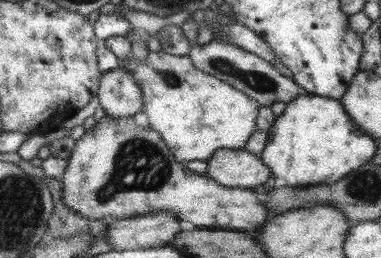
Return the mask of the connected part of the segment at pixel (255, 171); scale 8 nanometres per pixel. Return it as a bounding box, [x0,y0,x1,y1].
[205,148,272,190]

